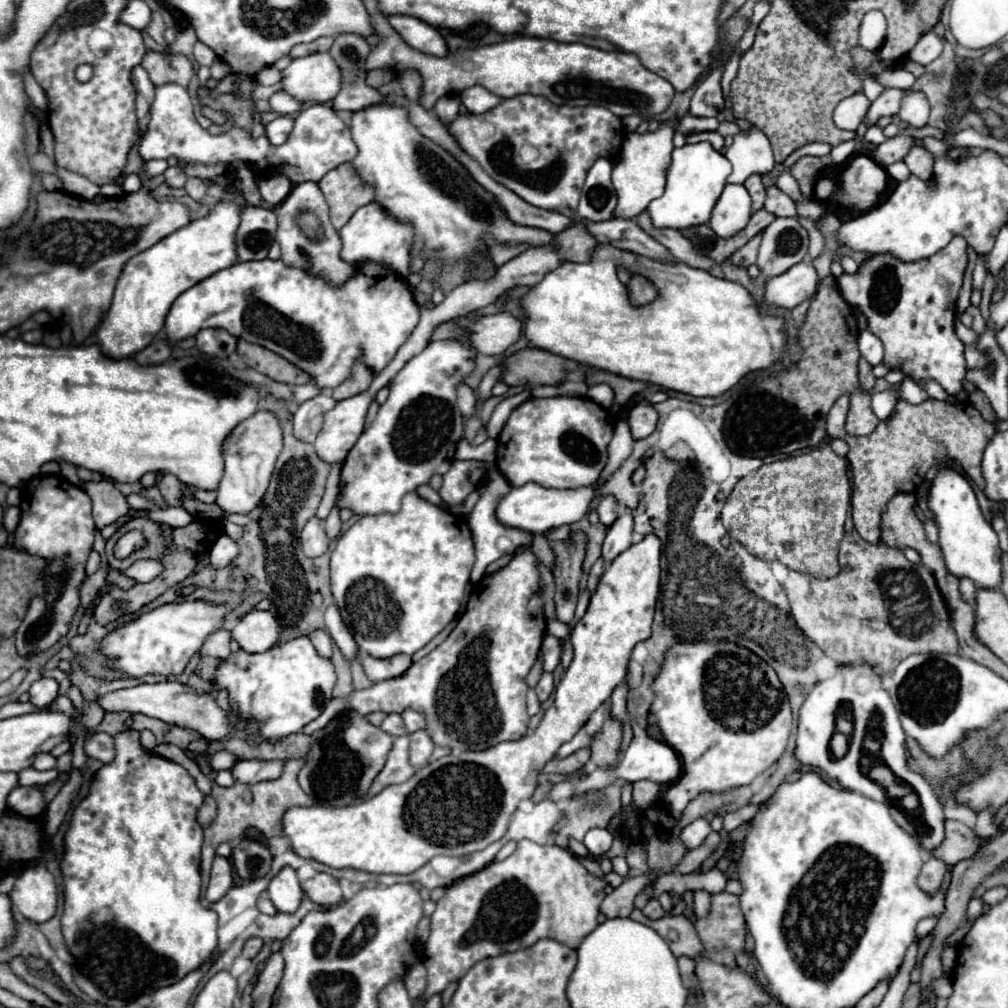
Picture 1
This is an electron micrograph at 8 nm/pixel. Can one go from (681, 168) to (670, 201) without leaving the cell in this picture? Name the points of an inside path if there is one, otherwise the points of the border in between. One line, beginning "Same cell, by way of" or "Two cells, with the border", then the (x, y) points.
Same cell, by way of (677, 184)

